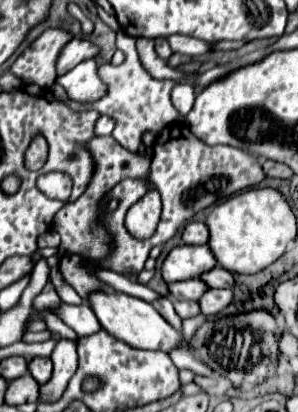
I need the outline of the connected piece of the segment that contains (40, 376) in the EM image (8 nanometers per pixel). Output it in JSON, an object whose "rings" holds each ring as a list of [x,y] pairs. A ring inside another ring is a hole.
{"rings":[[[36,356],[36,358],[32,358],[28,364],[30,364],[28,372],[30,372],[30,376],[32,376],[38,384],[44,384],[44,382],[50,380],[50,376],[52,376],[52,360],[50,360],[50,358]]]}

